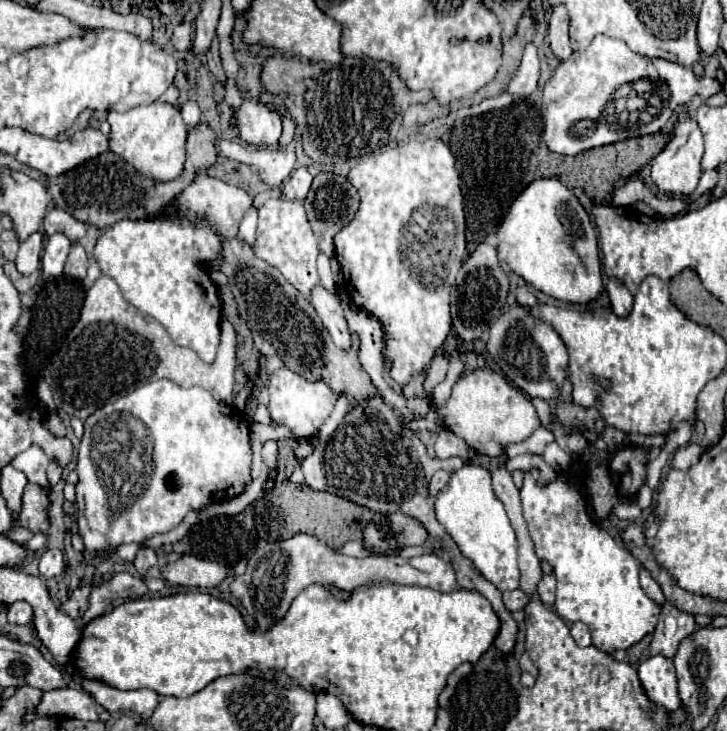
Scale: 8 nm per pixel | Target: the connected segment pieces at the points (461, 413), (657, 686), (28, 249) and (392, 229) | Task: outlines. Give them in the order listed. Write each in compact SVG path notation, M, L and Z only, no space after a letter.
M488 369L462 375L452 387L452 395L440 413L448 431L462 437L478 453L486 453L490 457L498 457L502 447L508 443L520 443L528 439L532 431L542 425L528 397L524 397L520 389L512 387L500 373Z
M662 655L644 659L638 667L638 677L652 703L662 705L670 713L680 707L675 667L670 659Z
M34 233L34 237L28 237L20 245L20 251L18 251L18 257L14 263L22 275L32 275L36 271L36 267L40 263L40 259L38 259L40 241L42 241L42 233Z
M424 139L372 153L368 159L352 167L348 175L352 187L360 195L360 207L354 219L334 237L336 259L350 298L360 309L372 313L382 323L384 359L390 367L390 377L402 387L408 385L416 373L424 371L452 329L450 289L454 287L454 279L464 263L466 251L462 191L454 163L456 161L448 145L440 139Z

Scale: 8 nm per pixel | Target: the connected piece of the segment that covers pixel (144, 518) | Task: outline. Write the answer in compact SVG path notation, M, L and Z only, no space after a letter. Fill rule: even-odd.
M160 379L154 383L146 383L144 387L136 389L134 393L122 397L122 403L112 403L112 405L104 405L102 409L94 411L86 421L84 421L84 437L78 449L78 463L76 463L76 473L78 475L78 483L75 485L76 503L79 511L77 511L78 533L86 545L88 551L108 551L112 553L118 545L122 543L140 543L142 539L148 539L152 535L158 533L168 533L174 527L178 527L182 523L182 519L188 515L188 511L192 509L202 509L206 505L210 505L212 501L220 501L220 499L230 499L240 495L246 485L250 483L250 461L252 461L252 451L250 451L250 429L246 419L242 417L240 411L234 411L232 407L224 407L222 403L218 403L206 389L202 387L178 387L174 385L174 389L170 387L168 379Z

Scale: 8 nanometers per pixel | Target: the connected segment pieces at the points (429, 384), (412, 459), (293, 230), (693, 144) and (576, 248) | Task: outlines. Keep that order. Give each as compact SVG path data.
M436 355L434 361L430 363L428 371L426 371L426 381L424 381L424 393L428 399L432 399L432 391L438 383L444 381L446 377L446 369L448 369L448 357L444 355Z
M370 397L364 401L358 401L344 421L338 425L338 429L330 435L328 441L322 441L314 447L314 451L302 459L302 473L306 477L306 483L316 491L328 491L334 495L340 495L344 499L350 499L358 505L364 505L376 513L396 513L402 511L408 517L420 521L428 535L442 547L444 555L456 569L458 583L464 589L474 589L480 595L484 595L494 613L500 617L500 631L494 641L494 645L502 653L510 653L514 647L516 637L516 621L512 619L510 611L502 605L502 593L486 581L480 571L474 567L470 559L466 559L454 539L446 533L444 525L436 519L434 513L434 497L428 491L428 483L432 475L438 469L444 469L448 473L458 471L464 465L462 459L430 459L426 453L424 443L416 437L414 431L404 427L404 421L384 403L382 397Z
M280 197L280 199L268 199L260 207L254 253L272 267L276 267L304 297L310 297L312 287L320 283L320 277L316 273L316 257L320 251L312 227L308 223L304 203L300 201L290 201Z
M680 113L678 123L676 123L676 127L672 131L672 141L652 161L652 181L664 193L692 195L696 191L696 187L698 187L700 177L702 177L702 167L700 167L702 155L704 155L704 141L702 141L702 133L700 133L696 121L692 121L688 115Z
M556 177L532 181L508 207L498 235L498 257L538 291L566 303L588 303L602 293L598 237L576 195Z

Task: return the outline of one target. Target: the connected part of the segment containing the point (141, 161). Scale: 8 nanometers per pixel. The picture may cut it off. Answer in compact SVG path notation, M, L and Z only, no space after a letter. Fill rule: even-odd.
M154 101L150 105L138 105L126 113L110 111L108 123L110 123L110 133L108 133L110 151L118 153L140 173L160 181L172 181L182 173L186 161L188 127L182 121L178 105Z

